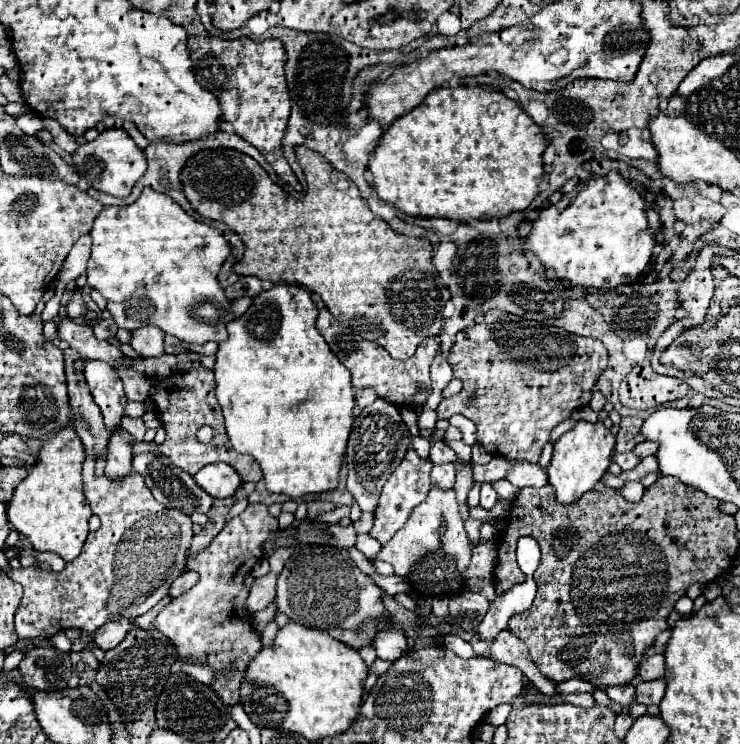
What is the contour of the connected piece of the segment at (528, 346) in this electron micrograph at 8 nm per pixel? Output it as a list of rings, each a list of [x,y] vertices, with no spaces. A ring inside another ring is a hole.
[[[489,310],[483,314],[481,322],[455,336],[447,362],[453,366],[453,376],[463,382],[463,390],[441,400],[437,406],[437,418],[451,418],[451,414],[459,412],[475,424],[477,442],[489,454],[537,464],[551,430],[567,420],[577,408],[589,404],[595,382],[607,366],[607,348],[597,338],[575,336],[555,326],[527,322],[525,318],[503,310]],[[471,394],[477,394],[475,404],[467,404]]]

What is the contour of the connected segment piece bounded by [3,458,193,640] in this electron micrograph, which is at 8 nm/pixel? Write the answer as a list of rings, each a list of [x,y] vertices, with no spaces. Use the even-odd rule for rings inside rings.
[[[93,458],[83,462],[83,491],[93,512],[101,518],[101,528],[87,536],[81,554],[73,562],[67,562],[61,572],[29,572],[29,568],[3,570],[25,590],[21,606],[15,614],[19,640],[47,640],[67,628],[79,628],[93,634],[105,622],[119,618],[135,620],[163,600],[173,580],[185,572],[187,548],[193,540],[191,518],[187,514],[179,514],[179,510],[167,510],[163,504],[159,504],[140,474],[134,473],[120,480],[111,480],[106,475],[95,476],[93,462]]]

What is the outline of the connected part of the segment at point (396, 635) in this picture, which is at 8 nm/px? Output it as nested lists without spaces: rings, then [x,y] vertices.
[[[391,622],[391,626],[387,626],[387,630],[379,630],[379,634],[375,634],[371,646],[377,652],[377,658],[393,662],[395,658],[401,658],[407,652],[407,638],[405,638],[403,630],[399,630]]]

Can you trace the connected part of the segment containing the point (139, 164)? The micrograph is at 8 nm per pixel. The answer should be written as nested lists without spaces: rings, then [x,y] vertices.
[[[107,128],[103,130],[95,140],[81,144],[73,154],[73,166],[77,174],[95,190],[117,196],[117,198],[127,198],[131,194],[131,188],[135,182],[145,174],[147,170],[147,160],[141,148],[129,138],[129,134],[123,128]]]

